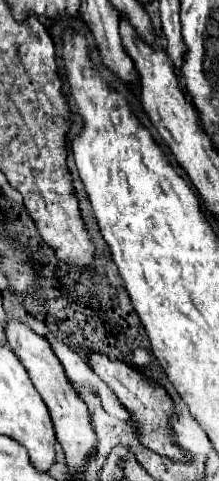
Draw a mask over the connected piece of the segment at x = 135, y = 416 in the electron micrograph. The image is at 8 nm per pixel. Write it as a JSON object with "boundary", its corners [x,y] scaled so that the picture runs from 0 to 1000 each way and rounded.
{"boundary":[[[402,734],[411,738],[411,759],[429,767],[429,775],[530,817],[530,825],[557,834],[557,842],[603,859],[603,879],[621,888],[621,900],[639,909],[639,917],[685,929],[694,938],[721,938],[731,946],[767,950],[767,954],[804,954],[831,958],[840,954],[840,938],[776,913],[776,884],[767,884],[767,867],[785,859],[785,834],[758,817],[758,809],[703,792],[685,792],[676,784],[658,784],[639,771],[584,763],[557,751],[511,751],[466,734]]]}

